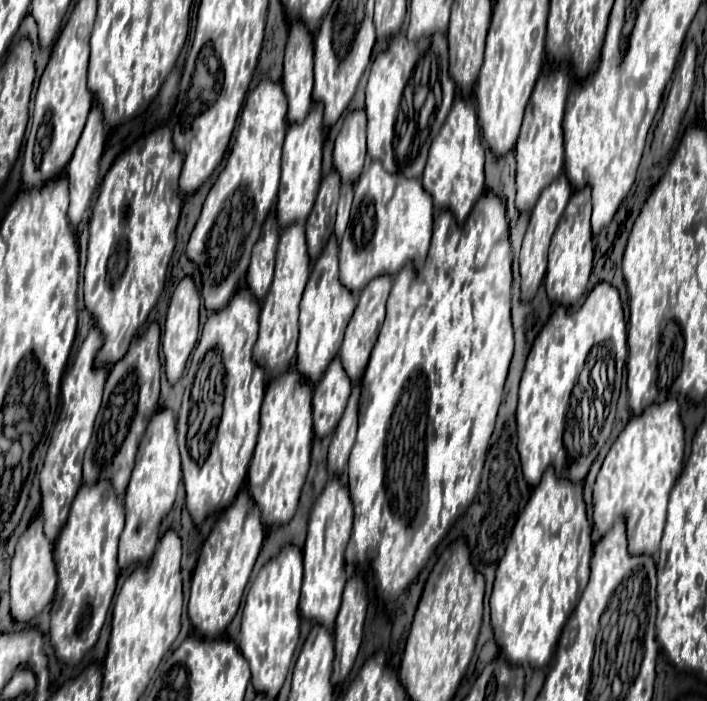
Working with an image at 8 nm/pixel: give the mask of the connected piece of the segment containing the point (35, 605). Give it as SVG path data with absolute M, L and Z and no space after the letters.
M34 516L26 532L20 536L14 556L12 556L12 576L10 576L10 608L18 622L28 622L46 604L52 602L56 590L56 564L52 556L52 544L44 536L42 516Z

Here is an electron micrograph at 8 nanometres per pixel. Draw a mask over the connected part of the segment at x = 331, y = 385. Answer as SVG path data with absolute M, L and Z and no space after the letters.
M336 356L330 362L330 368L322 374L322 380L314 386L314 396L312 396L312 412L314 412L314 434L318 438L324 438L330 434L346 406L346 400L350 396L352 380L342 368L340 358Z

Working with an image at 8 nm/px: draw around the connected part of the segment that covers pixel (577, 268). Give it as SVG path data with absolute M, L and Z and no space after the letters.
M590 186L572 192L570 202L560 218L560 224L552 236L552 244L548 250L548 270L544 278L546 294L552 302L560 304L576 304L588 286L588 276L592 270L594 256L594 240L590 232Z

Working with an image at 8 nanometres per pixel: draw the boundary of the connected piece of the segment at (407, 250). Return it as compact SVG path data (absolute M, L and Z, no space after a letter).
M370 162L370 166L362 170L362 176L354 186L350 224L346 228L346 236L340 242L340 282L354 294L358 294L358 290L362 290L372 278L380 274L396 274L406 262L414 262L414 266L420 268L424 264L432 238L432 218L432 198L422 188L420 180L406 178L404 174L390 174L382 168L380 162Z

